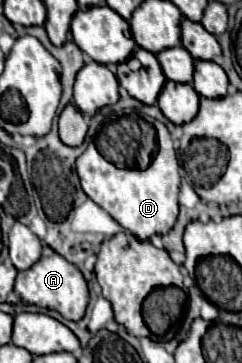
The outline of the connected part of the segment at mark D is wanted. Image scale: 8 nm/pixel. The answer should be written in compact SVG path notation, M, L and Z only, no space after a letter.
M144 115L143 118L154 126L158 139L157 147L159 147L147 169L115 167L111 161L99 155L94 142L89 143L85 153L75 161L75 169L77 169L81 187L87 193L87 197L91 197L99 207L103 207L125 231L145 241L155 233L167 233L177 221L177 213L179 213L177 195L179 195L181 185L181 165L166 126L149 116Z

